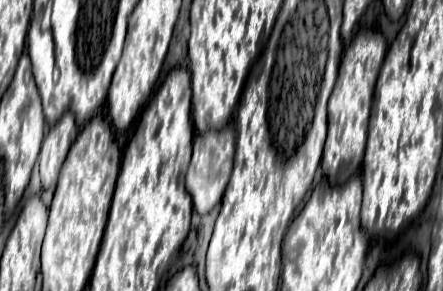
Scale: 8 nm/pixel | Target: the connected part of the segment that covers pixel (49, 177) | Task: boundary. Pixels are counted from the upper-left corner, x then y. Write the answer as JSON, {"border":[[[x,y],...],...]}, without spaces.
{"border":[[[67,111],[45,135],[41,153],[39,153],[39,173],[41,183],[47,189],[55,189],[61,161],[65,159],[65,153],[69,151],[69,145],[73,143],[73,137],[77,137],[77,125],[71,111]]]}

